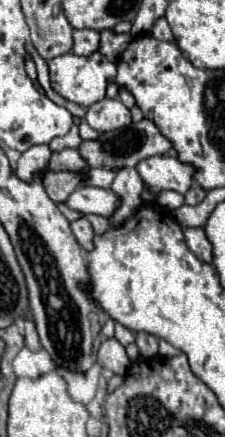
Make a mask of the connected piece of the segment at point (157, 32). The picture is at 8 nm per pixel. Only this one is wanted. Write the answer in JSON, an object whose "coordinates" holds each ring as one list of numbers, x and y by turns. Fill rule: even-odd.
{"coordinates":[[159,18,151,30,151,34,157,38,157,40,167,40,167,42,173,42,173,34,171,34,171,28,167,24,165,18]]}

